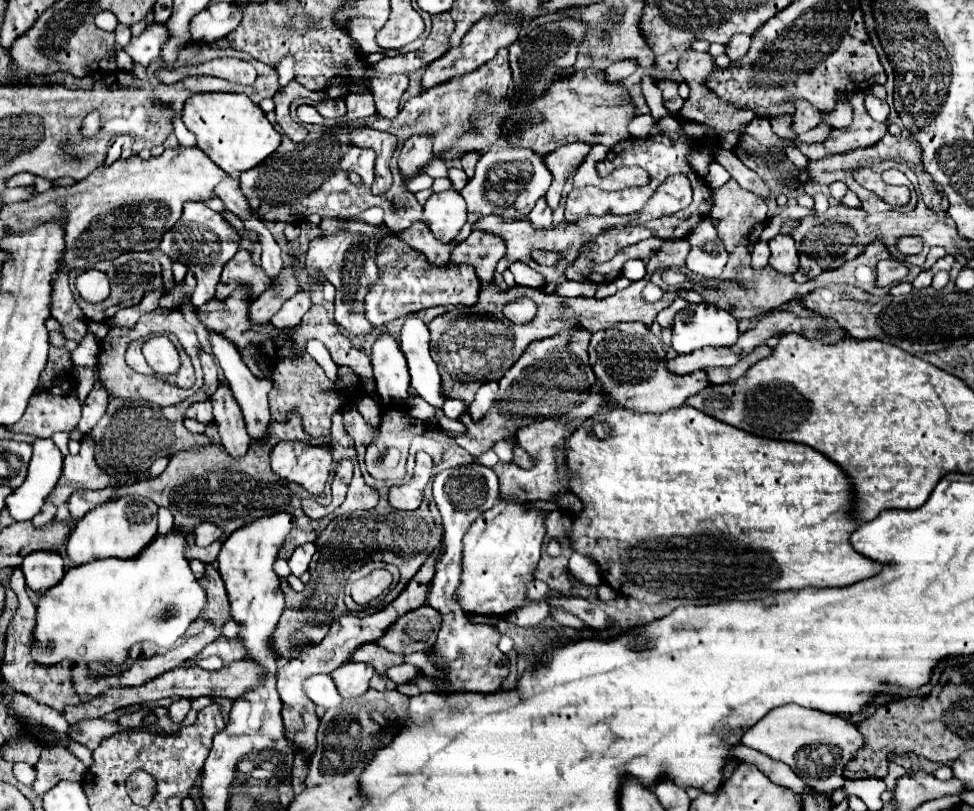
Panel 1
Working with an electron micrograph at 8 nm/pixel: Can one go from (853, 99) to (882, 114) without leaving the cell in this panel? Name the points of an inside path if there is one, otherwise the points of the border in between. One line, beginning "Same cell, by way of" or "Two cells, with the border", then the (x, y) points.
Two cells, with the border (865, 93), (866, 97), (864, 100), (864, 106), (866, 106), (866, 112), (868, 112), (868, 114), (876, 122), (887, 123)

